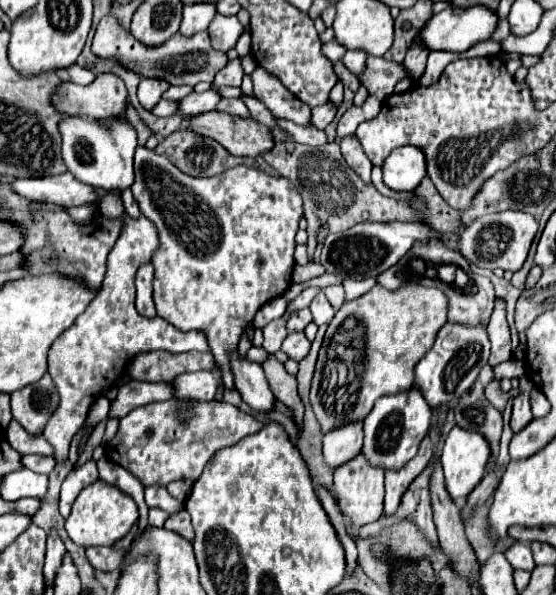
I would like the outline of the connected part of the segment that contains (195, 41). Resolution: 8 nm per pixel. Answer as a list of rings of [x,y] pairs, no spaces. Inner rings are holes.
[[[105,16],[95,32],[93,38],[93,52],[101,58],[117,58],[123,66],[127,66],[129,70],[147,76],[147,78],[163,78],[169,84],[189,84],[195,86],[197,82],[213,82],[213,76],[227,64],[227,56],[225,52],[217,52],[211,48],[211,40],[207,32],[197,32],[191,38],[185,38],[181,34],[175,34],[173,38],[169,38],[165,44],[157,46],[157,48],[145,48],[145,44],[141,44],[139,40],[135,40],[131,36],[129,30],[121,28],[119,22],[113,16]]]

